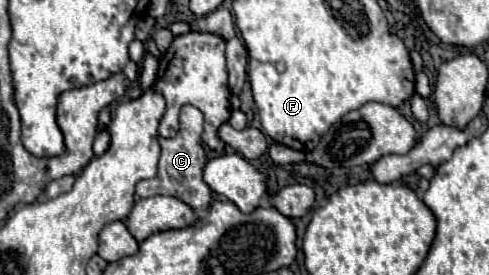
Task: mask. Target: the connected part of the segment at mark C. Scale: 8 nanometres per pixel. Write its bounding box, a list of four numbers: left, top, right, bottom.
[137,104,213,212]

